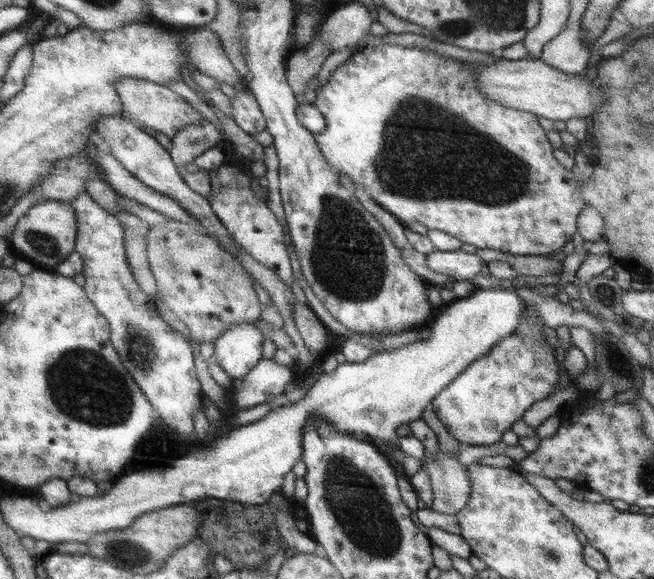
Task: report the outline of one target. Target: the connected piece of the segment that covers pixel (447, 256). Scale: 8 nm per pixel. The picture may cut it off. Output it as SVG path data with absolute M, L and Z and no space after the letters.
M434 249L427 254L427 265L436 273L453 276L457 281L470 281L487 262L483 261L476 253L470 254L461 249L442 252Z

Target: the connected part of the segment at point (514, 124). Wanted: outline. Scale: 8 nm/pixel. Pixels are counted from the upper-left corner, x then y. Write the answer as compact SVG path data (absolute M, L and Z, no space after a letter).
M379 44L362 47L354 52L349 60L340 64L326 84L317 89L316 100L312 103L323 115L326 128L314 133L322 156L330 168L351 178L355 186L368 193L384 210L392 213L402 226L418 222L427 229L440 230L451 234L466 244L477 248L490 248L515 255L557 255L565 250L565 244L576 233L578 216L586 208L580 186L572 170L566 170L554 156L554 148L546 137L546 130L538 123L539 116L525 110L502 106L487 97L475 81L477 70L470 64L451 57L442 56L427 48L408 48L402 45Z

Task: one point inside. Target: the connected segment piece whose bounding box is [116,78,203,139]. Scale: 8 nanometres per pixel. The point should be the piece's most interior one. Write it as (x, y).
(159, 107)

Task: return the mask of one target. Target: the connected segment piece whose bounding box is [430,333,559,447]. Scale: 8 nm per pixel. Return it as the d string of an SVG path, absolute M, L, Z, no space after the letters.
M512 333L495 344L489 353L472 361L464 372L436 395L430 406L448 432L461 443L462 447L501 442L504 433L510 431L515 422L522 420L524 412L530 409L534 402L548 398L548 395L554 390L554 384L559 379L555 354L555 348L546 342L527 346L523 343L521 336Z

